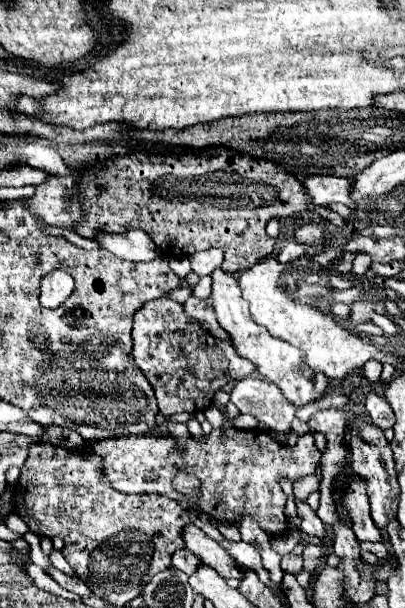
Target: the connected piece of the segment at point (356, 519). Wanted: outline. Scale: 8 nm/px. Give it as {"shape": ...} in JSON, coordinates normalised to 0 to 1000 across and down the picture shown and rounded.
{"shape":[[[889,780],[864,783],[854,809],[844,816],[844,836],[849,836],[884,888],[938,888],[943,885],[914,852],[909,793]]]}

